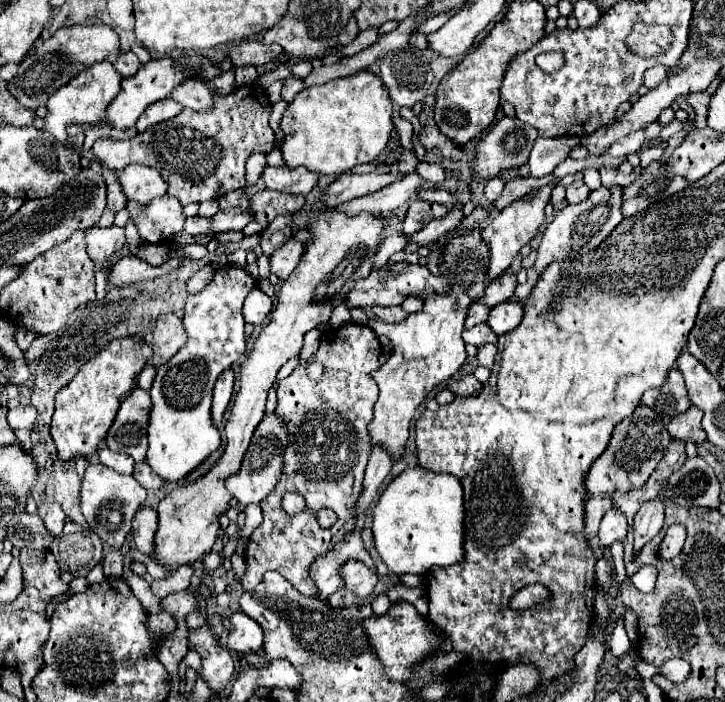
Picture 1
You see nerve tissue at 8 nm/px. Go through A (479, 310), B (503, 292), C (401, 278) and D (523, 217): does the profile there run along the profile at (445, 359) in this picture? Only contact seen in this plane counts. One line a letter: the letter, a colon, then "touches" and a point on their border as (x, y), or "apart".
A: touches (467, 312)
B: touches (484, 291)
C: touches (441, 290)
D: touches (489, 252)

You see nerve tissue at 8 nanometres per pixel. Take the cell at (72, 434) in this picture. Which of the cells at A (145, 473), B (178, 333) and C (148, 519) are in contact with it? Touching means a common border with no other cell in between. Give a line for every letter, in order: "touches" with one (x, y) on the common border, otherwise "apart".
A: apart
B: touches (151, 354)
C: apart

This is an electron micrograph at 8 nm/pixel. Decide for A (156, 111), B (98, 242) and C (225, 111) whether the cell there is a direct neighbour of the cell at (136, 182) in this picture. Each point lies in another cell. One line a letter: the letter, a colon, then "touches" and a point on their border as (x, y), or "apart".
A: apart
B: apart
C: touches (152, 168)

